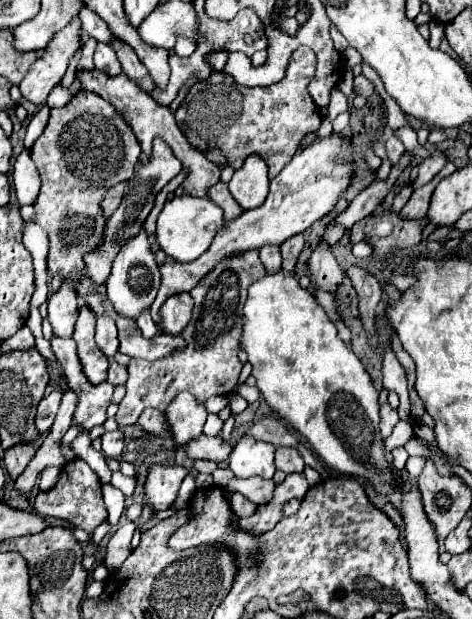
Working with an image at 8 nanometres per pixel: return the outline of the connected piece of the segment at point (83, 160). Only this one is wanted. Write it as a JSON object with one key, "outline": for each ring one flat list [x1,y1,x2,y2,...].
{"outline":[[80,89,70,103,60,109,52,109,50,121,44,133,36,139,30,149,30,157,36,163,36,169,42,179,40,195,36,197,34,219,46,231,50,239,48,249,48,271,50,275,60,275,62,281,76,271,84,271,84,251,92,251,92,247,100,247,100,239,104,239,104,213,100,211,100,203,108,189,120,181,128,181,134,175,134,167,142,155,140,143,136,141,132,129,126,125,122,115,98,95]]}

